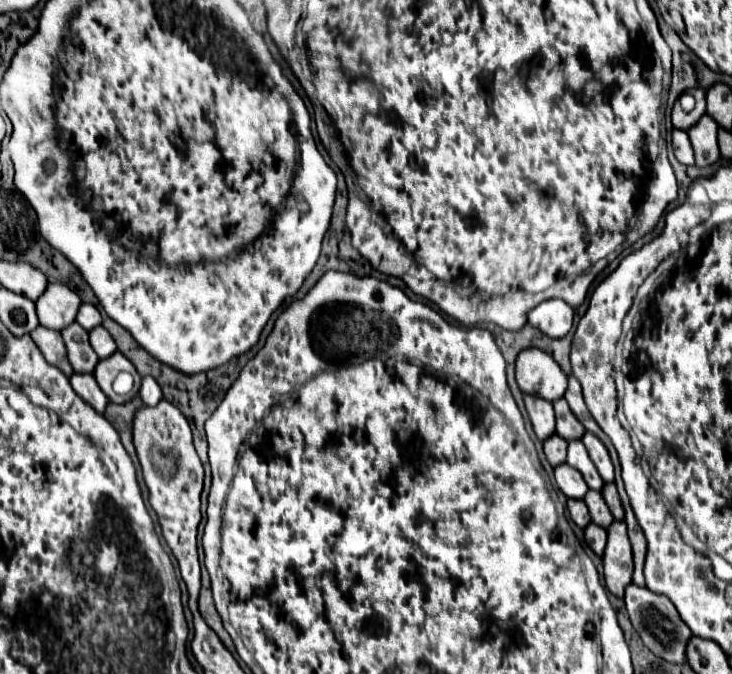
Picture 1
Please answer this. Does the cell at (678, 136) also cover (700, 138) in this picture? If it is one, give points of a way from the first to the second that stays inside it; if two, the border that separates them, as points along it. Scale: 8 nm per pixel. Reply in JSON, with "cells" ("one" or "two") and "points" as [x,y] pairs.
{"cells":"two","points":[[688,132],[689,141],[691,141],[691,145],[693,146],[694,151],[694,166]]}

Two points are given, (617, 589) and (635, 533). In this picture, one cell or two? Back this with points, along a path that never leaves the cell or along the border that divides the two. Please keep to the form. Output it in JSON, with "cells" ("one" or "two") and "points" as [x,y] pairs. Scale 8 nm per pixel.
{"cells":"two","points":[[624,520],[628,527],[628,536],[630,539],[634,559],[634,573],[632,576],[632,582]]}

